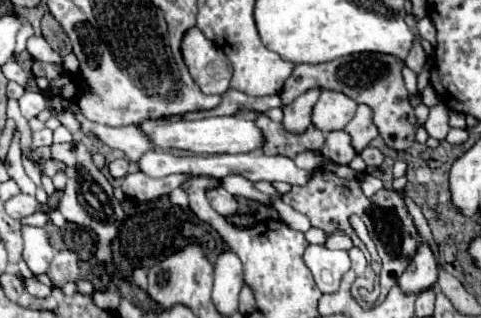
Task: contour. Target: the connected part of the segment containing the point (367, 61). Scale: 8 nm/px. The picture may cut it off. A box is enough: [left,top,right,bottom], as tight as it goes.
[281,53,417,151]

